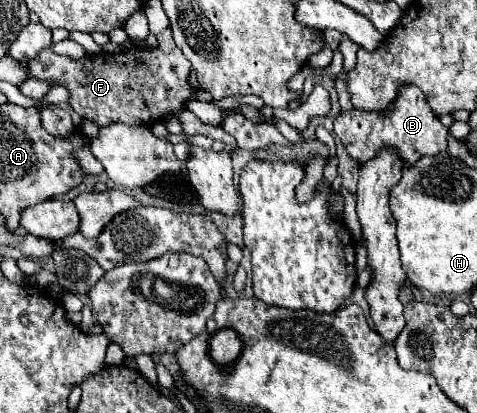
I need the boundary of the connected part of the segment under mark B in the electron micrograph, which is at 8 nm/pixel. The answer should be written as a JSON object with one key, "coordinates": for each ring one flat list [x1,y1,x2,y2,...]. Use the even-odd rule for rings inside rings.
{"coordinates":[[406,86,390,110,362,111,353,108,341,112,334,122,334,134,342,140,346,152,358,162,372,160,382,148,390,148,406,164,414,164,422,156,436,156,444,152,448,140,448,128,442,126,426,106,426,96,418,86]]}

